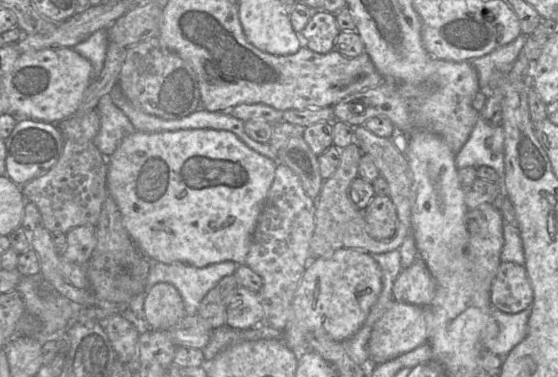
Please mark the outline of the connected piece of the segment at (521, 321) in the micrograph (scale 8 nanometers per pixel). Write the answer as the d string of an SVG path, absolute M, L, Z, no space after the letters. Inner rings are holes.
M532 306L509 314L493 307L491 315L498 325L498 333L494 337L483 339L483 349L501 358L509 354L526 336L531 309Z

